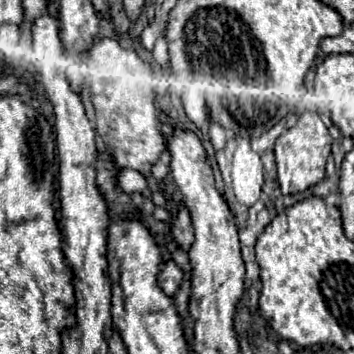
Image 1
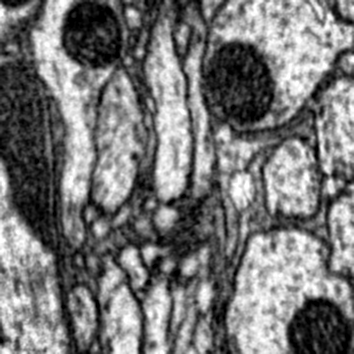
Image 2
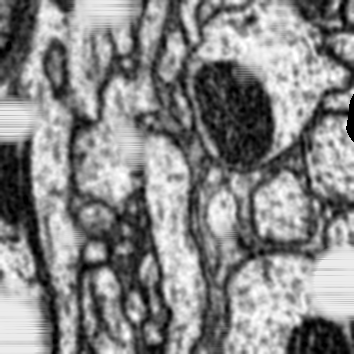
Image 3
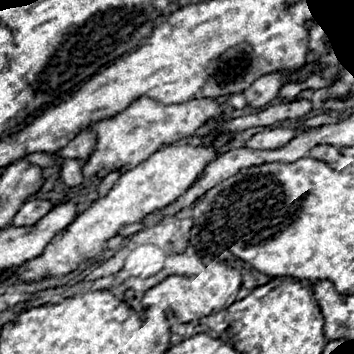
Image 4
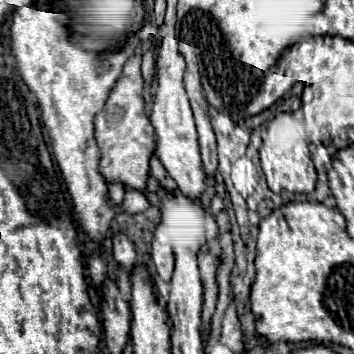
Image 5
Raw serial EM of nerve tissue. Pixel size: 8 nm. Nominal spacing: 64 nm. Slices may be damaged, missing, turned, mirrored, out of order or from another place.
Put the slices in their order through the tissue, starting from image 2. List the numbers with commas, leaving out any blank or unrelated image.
2, 5, 4, 3, 1

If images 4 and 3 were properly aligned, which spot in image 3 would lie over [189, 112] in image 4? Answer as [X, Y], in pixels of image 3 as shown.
[113, 112]

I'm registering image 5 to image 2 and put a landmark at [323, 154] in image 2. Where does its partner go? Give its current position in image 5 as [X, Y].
[310, 125]

